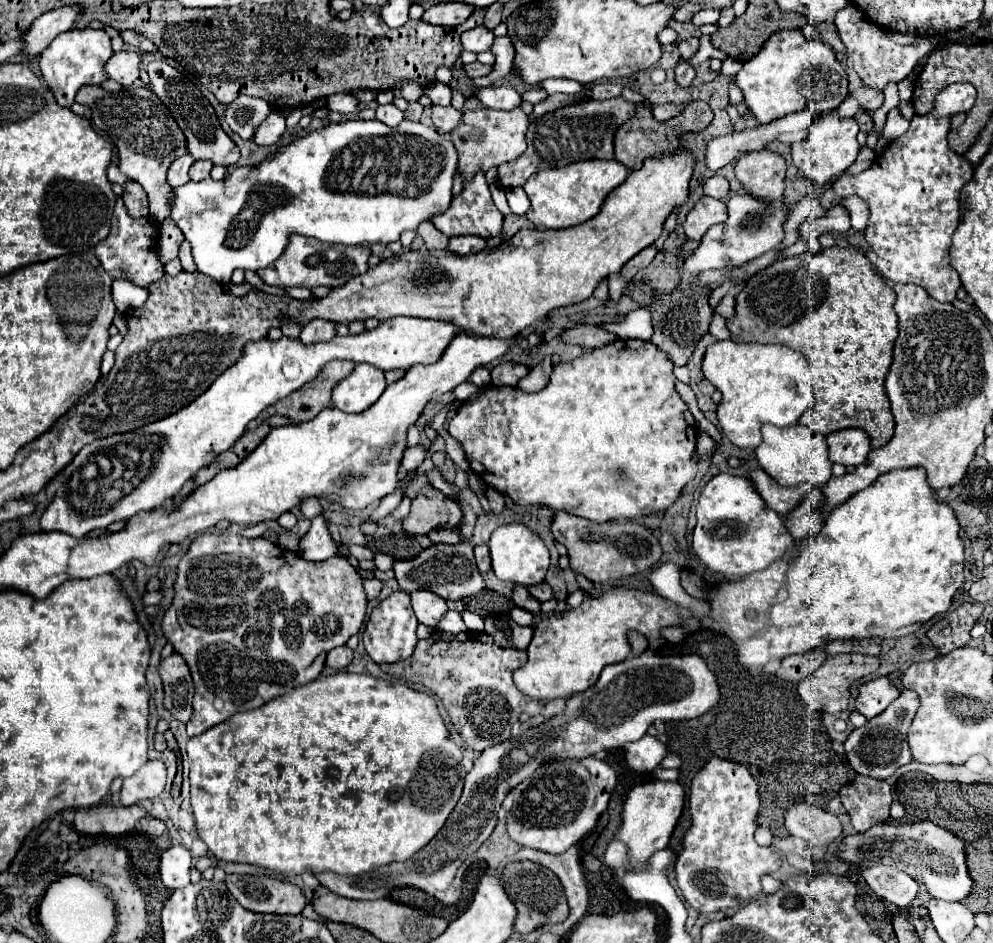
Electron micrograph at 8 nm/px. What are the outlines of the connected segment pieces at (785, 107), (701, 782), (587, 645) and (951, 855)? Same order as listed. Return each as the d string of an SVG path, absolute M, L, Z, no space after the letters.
M799 28L775 32L765 48L743 64L735 82L743 90L745 102L759 124L769 124L797 110L811 110L813 114L835 110L849 94L845 68L833 48L817 40L807 40Z
M713 758L693 778L689 792L693 824L685 834L685 848L675 862L675 880L683 898L701 914L743 906L761 894L761 876L779 870L783 862L779 852L759 846L753 840L757 808L757 784L743 764Z
M613 588L603 596L587 596L581 606L541 618L535 626L533 640L527 648L529 660L513 672L515 686L535 702L549 702L555 698L567 700L591 688L607 664L627 658L627 632L639 630L647 636L651 648L661 644L659 630L663 626L677 626L679 618L691 616L675 602L661 596L639 592L633 588Z
M929 820L903 826L877 824L865 834L849 834L837 846L837 858L855 870L865 870L877 864L903 870L917 882L925 884L933 898L941 900L963 900L973 886L973 880L967 872L965 842Z

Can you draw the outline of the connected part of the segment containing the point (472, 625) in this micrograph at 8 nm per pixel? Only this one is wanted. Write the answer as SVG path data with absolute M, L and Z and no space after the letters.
M465 610L465 612L463 612L463 620L465 620L465 626L467 626L469 630L473 630L473 632L483 632L483 628L485 628L485 620L483 620L481 616L477 616L475 612Z

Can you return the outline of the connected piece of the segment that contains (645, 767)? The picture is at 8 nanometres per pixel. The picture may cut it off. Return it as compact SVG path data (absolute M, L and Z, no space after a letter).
M643 736L641 740L635 740L625 746L627 764L635 772L653 772L665 756L667 750L653 736Z

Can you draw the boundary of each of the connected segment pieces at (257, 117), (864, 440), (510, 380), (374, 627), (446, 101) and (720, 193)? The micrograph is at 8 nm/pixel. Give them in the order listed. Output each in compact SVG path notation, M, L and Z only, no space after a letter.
M237 96L227 106L225 118L227 124L235 134L239 134L243 140L251 140L257 126L271 114L271 106L263 98L251 98L251 96Z
M845 428L843 432L833 432L827 436L829 460L843 466L859 466L867 460L871 452L869 436L859 428Z
M505 362L505 364L499 364L491 370L491 378L493 378L493 384L517 384L521 378L525 378L529 374L529 368L523 366L523 364L511 364L511 362Z
M393 592L377 608L373 608L363 632L365 652L371 656L371 660L375 660L377 664L407 660L409 656L413 656L413 648L417 646L417 642L417 618L413 614L411 598L407 592Z
M441 82L427 84L425 94L431 98L433 104L443 104L443 106L451 104L451 88L447 84L441 84Z
M713 176L705 182L703 192L711 198L727 198L729 196L729 182L723 176Z

